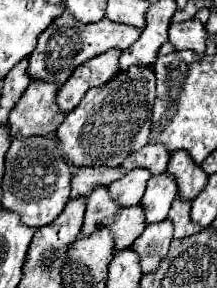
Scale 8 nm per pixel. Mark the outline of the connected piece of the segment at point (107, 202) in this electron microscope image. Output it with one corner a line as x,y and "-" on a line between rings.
107,188
93,190
93,194
89,194
87,198
87,212
85,212
81,234
89,236
97,228
109,228
115,242
113,250
115,252
125,250
137,240
137,236
143,234
147,226
145,216
139,212
141,212
141,206
131,206
131,208
117,206
117,202
109,198

